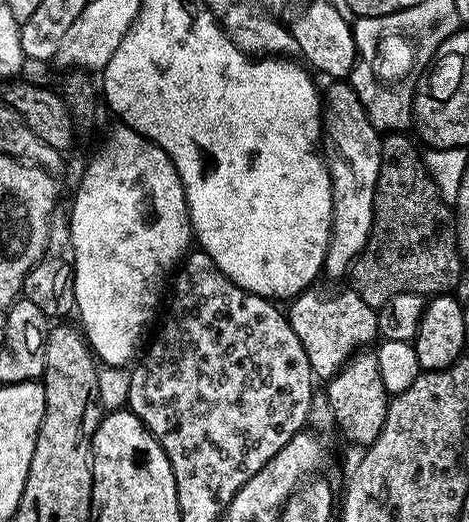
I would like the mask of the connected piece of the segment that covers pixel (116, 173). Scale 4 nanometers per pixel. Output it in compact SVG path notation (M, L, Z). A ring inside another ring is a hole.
M124 124L118 125L118 127L118 130L110 132L109 139L102 144L97 158L91 159L86 164L85 171L81 174L81 183L77 186L77 195L73 198L73 207L68 207L67 210L71 228L71 244L75 244L75 300L77 301L75 314L76 317L81 317L80 325L83 327L83 337L88 343L90 351L95 355L96 361L109 368L125 368L134 361L135 355L138 353L137 345L140 344L141 337L145 334L145 325L156 316L157 301L160 300L164 290L166 293L171 271L191 250L189 247L189 242L191 246L189 209L185 199L185 189L179 180L179 172L175 168L175 164L169 159L167 152L163 152L163 148L159 148L139 132L135 132Z

